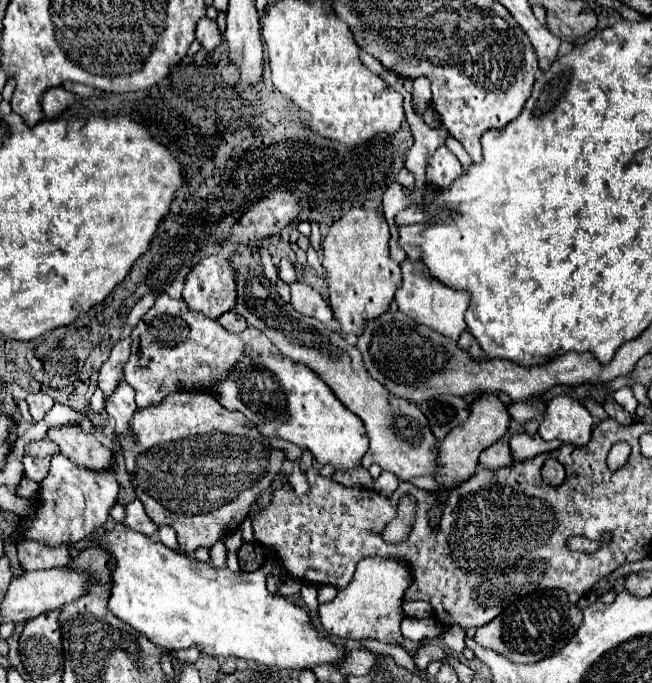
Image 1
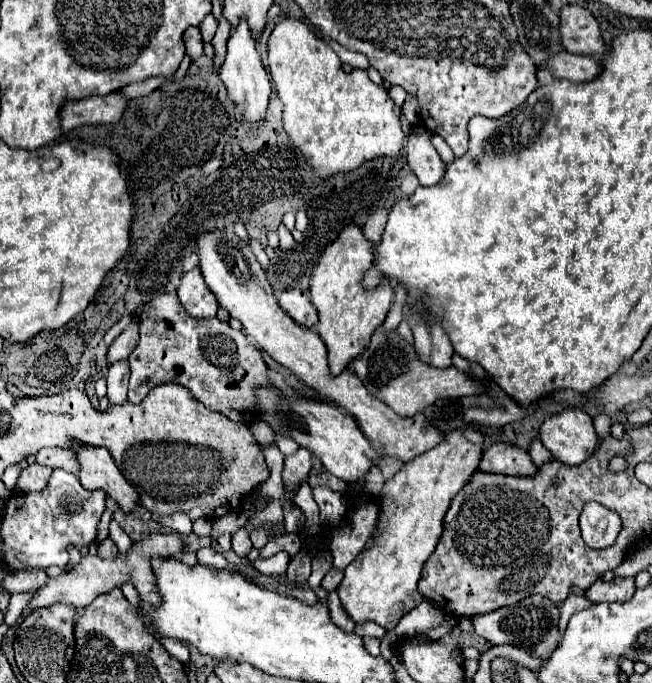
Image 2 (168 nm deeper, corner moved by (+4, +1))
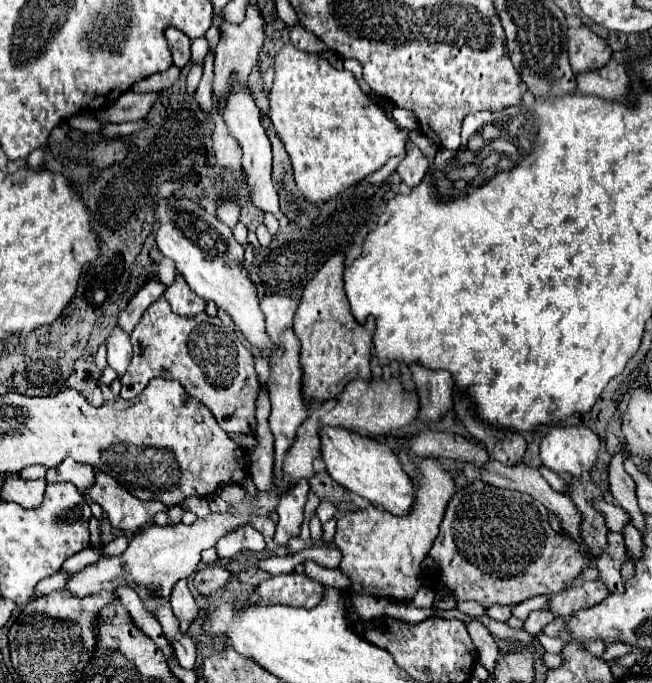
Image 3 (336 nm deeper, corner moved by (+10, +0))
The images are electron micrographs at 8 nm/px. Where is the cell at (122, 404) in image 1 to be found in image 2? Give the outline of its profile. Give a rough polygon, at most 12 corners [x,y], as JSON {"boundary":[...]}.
{"boundary":[[128,360],[108,370],[108,400],[124,404],[128,392]]}

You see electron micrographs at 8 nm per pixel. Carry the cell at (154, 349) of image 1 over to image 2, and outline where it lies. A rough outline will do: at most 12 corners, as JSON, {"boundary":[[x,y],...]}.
{"boundary":[[176,292],[144,304],[128,402],[180,384],[250,422],[262,352]]}

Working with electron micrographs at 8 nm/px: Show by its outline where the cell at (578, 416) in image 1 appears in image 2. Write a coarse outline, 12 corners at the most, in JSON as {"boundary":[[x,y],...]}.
{"boundary":[[580,408],[550,414],[540,440],[570,466],[598,446],[592,416]]}

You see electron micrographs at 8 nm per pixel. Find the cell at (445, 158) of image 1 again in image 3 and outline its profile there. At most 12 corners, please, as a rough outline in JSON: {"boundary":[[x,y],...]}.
{"boundary":[[416,145],[396,173],[408,187],[416,187],[426,175],[428,161]]}

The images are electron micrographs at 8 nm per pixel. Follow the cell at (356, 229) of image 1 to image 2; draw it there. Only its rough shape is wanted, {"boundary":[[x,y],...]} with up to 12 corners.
{"boundary":[[356,224],[310,278],[316,332],[340,374],[384,322],[394,288],[364,288],[374,246]]}

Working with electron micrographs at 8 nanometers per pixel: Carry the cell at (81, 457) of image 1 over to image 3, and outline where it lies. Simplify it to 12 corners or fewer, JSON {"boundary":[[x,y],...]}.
{"boundary":[[106,473],[86,493],[108,523],[138,531],[170,511],[160,501],[136,499]]}

